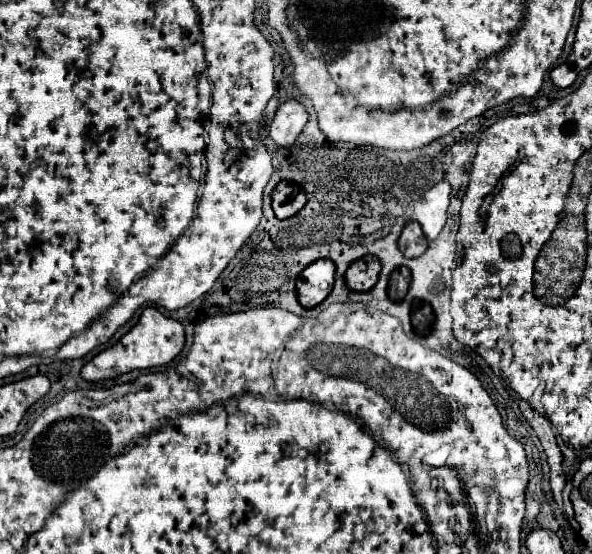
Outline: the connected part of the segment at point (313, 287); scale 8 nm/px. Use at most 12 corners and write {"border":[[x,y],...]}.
{"border":[[331,260],[309,264],[297,278],[303,308],[321,304],[335,282]]}

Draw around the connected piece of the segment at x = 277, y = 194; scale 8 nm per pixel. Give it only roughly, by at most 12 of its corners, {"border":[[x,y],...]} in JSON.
{"border":[[279,182],[271,192],[275,216],[295,216],[307,202],[305,190]]}

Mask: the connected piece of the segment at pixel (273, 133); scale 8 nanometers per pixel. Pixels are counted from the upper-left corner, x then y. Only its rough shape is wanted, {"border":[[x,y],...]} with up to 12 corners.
{"border":[[297,100],[283,102],[269,124],[275,144],[297,140],[307,110]]}

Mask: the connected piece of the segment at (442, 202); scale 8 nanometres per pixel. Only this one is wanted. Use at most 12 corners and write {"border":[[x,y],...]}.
{"border":[[437,182],[415,204],[427,240],[447,220],[451,186]]}

